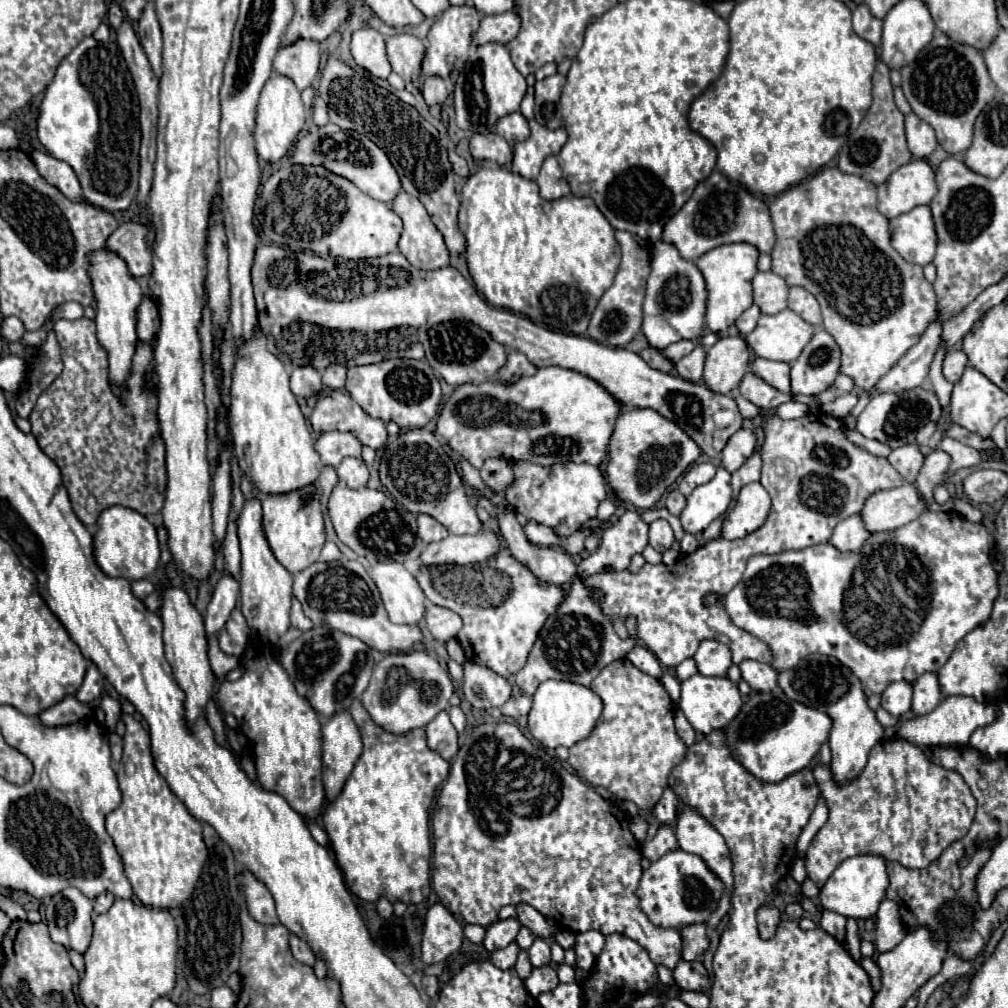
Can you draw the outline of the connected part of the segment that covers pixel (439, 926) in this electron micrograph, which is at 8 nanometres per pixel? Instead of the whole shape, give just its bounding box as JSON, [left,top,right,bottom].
[421,903,465,965]

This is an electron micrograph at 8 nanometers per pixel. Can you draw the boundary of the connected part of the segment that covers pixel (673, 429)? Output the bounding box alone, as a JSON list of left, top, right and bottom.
[607,409,699,509]

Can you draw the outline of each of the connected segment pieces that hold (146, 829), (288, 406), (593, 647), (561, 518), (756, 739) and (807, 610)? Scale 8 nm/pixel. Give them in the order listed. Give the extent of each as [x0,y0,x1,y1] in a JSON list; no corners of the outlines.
[[107,713,207,909],[229,323,319,493],[515,579,635,695],[505,461,607,537],[727,693,831,783],[703,511,999,697]]

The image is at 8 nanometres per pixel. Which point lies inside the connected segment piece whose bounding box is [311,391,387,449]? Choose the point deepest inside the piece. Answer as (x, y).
(340, 412)

